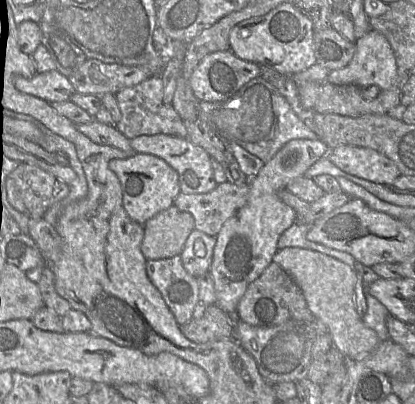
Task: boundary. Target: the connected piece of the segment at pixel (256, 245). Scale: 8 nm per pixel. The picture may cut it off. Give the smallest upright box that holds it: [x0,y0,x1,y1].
[210,139,330,316]

